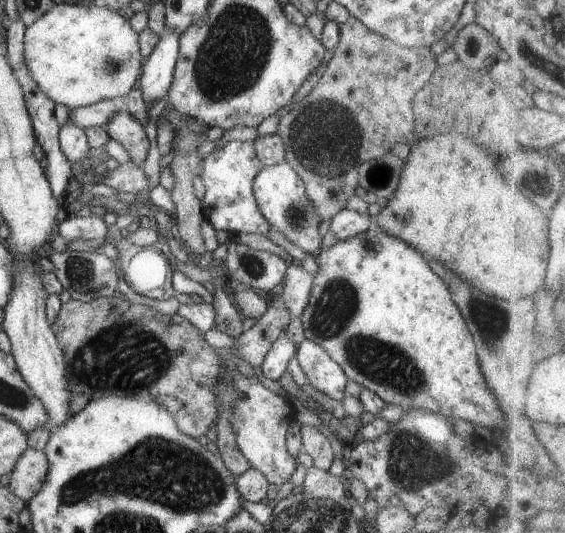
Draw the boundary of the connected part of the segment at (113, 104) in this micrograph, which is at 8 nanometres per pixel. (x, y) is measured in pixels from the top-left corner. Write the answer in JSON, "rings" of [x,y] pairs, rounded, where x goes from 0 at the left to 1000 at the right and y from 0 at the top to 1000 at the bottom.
{"rings":[[[216,184],[209,188],[191,186],[150,201],[124,205],[119,225],[127,235],[135,235],[138,240],[147,240],[149,244],[159,238],[188,238],[189,229],[209,208],[221,205]]]}

